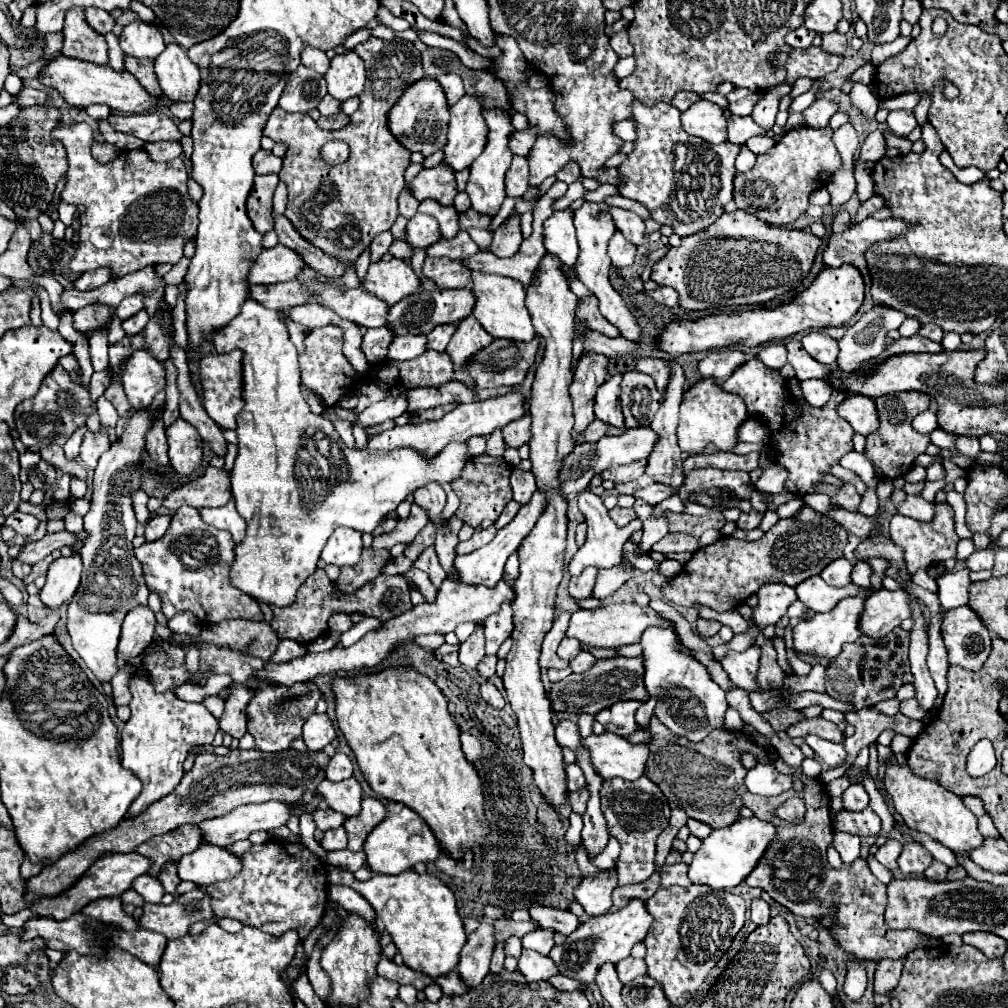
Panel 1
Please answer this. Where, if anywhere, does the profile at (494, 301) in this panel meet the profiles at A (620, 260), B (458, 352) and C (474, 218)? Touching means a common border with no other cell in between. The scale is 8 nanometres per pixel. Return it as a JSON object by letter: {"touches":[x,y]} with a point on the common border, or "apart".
{"A":"apart","B":{"touches":[482,326]},"C":"apart"}

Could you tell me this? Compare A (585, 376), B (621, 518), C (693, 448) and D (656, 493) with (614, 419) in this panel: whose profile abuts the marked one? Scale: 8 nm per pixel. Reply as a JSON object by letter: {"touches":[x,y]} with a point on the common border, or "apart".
{"A":{"touches":[595,394]},"B":"apart","C":"apart","D":"apart"}

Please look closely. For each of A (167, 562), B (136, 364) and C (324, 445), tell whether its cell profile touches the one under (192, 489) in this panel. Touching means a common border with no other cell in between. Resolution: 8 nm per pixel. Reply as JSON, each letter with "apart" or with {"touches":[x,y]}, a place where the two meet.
{"A":{"touches":[185,505]},"B":"apart","C":{"touches":[230,486]}}

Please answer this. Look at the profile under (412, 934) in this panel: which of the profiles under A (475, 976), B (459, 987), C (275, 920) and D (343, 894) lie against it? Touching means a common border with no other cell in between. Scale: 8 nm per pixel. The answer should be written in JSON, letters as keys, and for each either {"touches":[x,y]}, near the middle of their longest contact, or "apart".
{"A":{"touches":[460,951]},"B":{"touches":[445,974]},"C":{"touches":[326,875]},"D":{"touches":[364,898]}}

